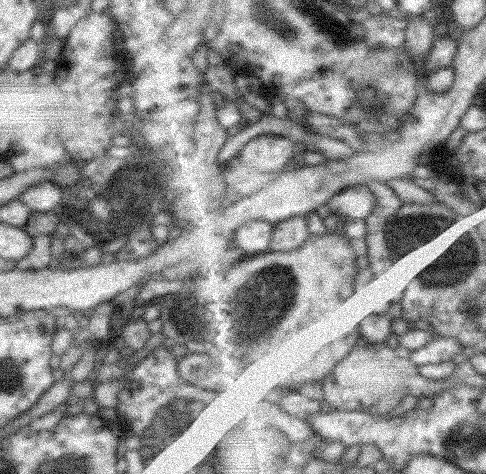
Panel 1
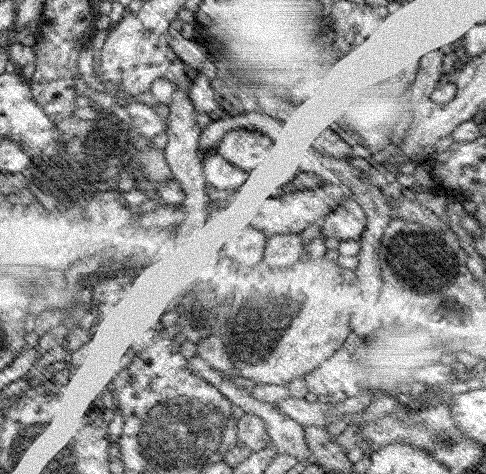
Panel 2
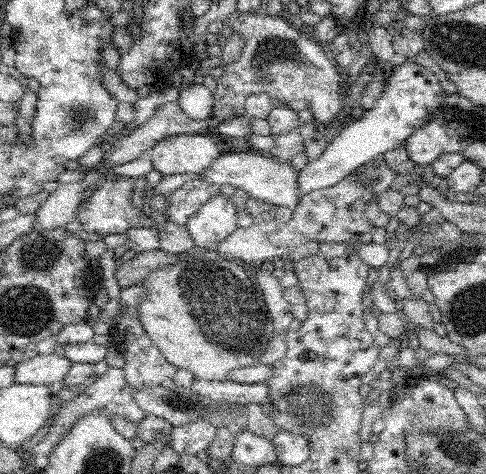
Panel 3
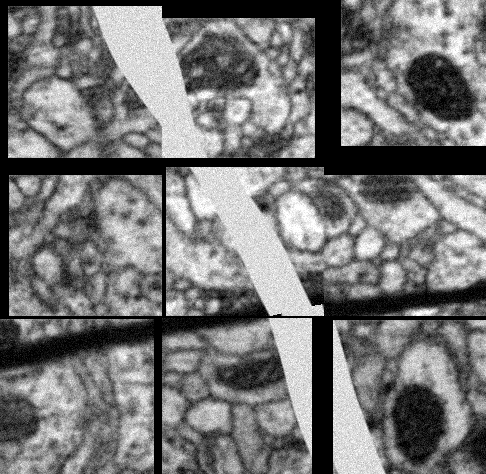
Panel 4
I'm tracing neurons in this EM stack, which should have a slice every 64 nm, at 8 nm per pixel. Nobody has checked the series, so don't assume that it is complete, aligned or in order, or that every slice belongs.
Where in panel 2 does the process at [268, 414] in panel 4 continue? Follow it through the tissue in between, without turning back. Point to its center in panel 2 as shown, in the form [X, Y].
[290, 438]

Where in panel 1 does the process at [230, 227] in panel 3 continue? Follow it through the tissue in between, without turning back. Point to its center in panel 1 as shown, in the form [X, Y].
[254, 238]

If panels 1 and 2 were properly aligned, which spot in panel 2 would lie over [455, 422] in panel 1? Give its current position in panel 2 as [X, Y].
[435, 421]

